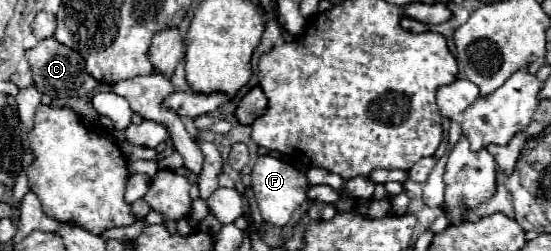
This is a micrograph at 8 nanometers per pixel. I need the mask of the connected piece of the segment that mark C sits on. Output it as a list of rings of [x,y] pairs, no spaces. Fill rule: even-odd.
[[[54,37],[42,39],[34,49],[30,49],[26,53],[26,59],[28,59],[30,67],[32,67],[34,85],[38,87],[38,91],[42,91],[46,95],[52,95],[52,97],[78,95],[78,97],[84,97],[98,85],[98,81],[86,71],[84,59],[78,55],[78,51],[58,43]]]

